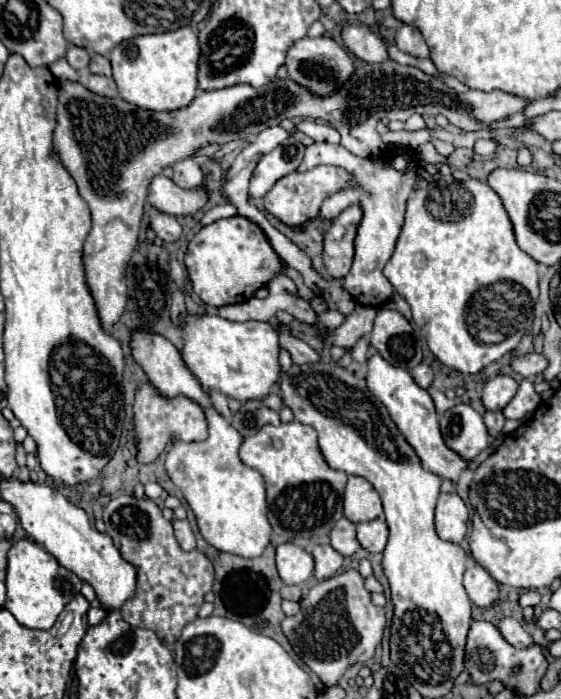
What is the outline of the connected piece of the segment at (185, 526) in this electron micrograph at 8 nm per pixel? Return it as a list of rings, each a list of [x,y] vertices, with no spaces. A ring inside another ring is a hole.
[[[188,519],[172,521],[172,523],[174,523],[174,535],[176,535],[178,545],[180,545],[184,551],[196,549],[196,539],[194,539],[194,533],[192,533],[192,527],[190,527]]]

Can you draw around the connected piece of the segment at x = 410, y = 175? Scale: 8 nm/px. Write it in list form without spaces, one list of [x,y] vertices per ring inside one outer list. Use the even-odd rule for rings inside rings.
[[[314,143],[306,146],[302,165],[298,167],[298,171],[308,171],[310,167],[316,167],[320,163],[330,163],[330,165],[338,165],[338,167],[346,169],[352,175],[352,185],[354,185],[354,187],[348,187],[346,191],[340,191],[338,195],[332,195],[332,199],[326,199],[320,209],[320,217],[334,219],[336,215],[340,215],[346,207],[350,207],[354,203],[360,203],[362,211],[364,211],[364,217],[362,217],[362,223],[358,227],[358,235],[354,241],[353,263],[349,273],[343,279],[344,286],[354,297],[356,303],[368,305],[368,307],[380,307],[392,295],[392,285],[382,275],[382,269],[384,269],[386,261],[392,257],[396,239],[398,239],[402,223],[404,223],[406,201],[418,181],[418,175],[414,171],[400,173],[400,171],[388,167],[384,159],[376,159],[376,161],[360,159],[360,157],[348,153],[344,147],[329,143]]]

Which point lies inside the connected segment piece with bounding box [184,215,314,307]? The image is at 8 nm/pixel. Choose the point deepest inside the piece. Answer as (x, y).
(227, 261)

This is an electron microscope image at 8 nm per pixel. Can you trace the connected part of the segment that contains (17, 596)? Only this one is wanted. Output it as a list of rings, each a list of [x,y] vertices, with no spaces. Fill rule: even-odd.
[[[22,539],[16,541],[10,551],[8,551],[8,569],[6,569],[6,593],[8,593],[8,601],[6,601],[6,609],[16,617],[16,621],[28,629],[50,629],[60,611],[66,607],[66,603],[70,603],[70,599],[74,599],[74,595],[80,593],[82,587],[82,579],[64,569],[56,557],[52,557],[42,545],[30,541],[30,539]]]

